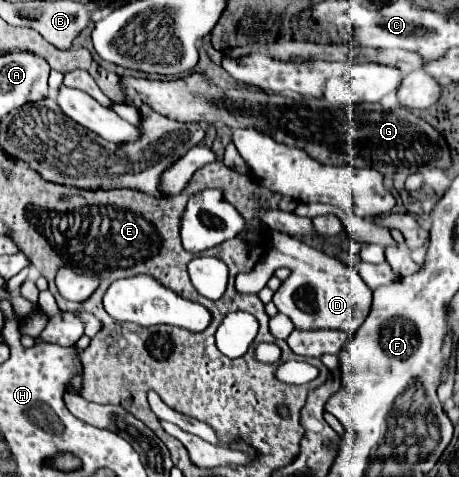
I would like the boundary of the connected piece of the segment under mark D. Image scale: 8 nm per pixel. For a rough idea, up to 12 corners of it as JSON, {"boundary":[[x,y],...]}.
{"boundary":[[303,245],[273,295],[297,329],[353,335],[371,309],[355,267]]}

